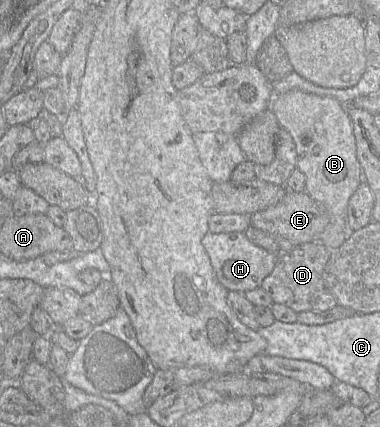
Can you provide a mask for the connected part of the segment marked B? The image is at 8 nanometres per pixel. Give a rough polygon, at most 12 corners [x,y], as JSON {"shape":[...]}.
{"shape":[[288,91],[270,109],[295,143],[305,191],[328,211],[319,243],[349,236],[363,180],[348,111]]}

